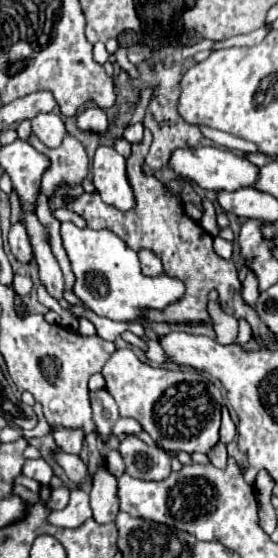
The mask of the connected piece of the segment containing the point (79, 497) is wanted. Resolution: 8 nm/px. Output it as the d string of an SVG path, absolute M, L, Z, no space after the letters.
M75 488L71 492L71 500L63 510L53 510L49 516L49 522L53 526L63 528L79 528L91 518L91 506L89 506L89 494L81 488Z

